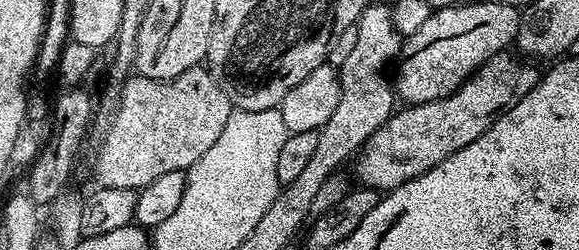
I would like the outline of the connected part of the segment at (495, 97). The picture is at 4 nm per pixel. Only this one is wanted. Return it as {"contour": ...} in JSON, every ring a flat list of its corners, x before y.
{"contour":[[515,52,496,53,449,97,439,97,430,103,421,105,400,107,404,109,397,108,393,112,392,118,381,129,374,131,374,135,370,135,362,152,355,158,356,177,360,180,357,182,377,191,396,189,402,183,430,171,430,167,438,167,438,163,442,163,442,159,450,159,450,155,454,155,454,151,462,151,462,147,466,147,466,143,474,143,474,139,478,139,478,135,486,132,502,113,523,99,539,83,542,76,541,70,536,70,532,65,535,64,529,63,523,56,517,55]]}

